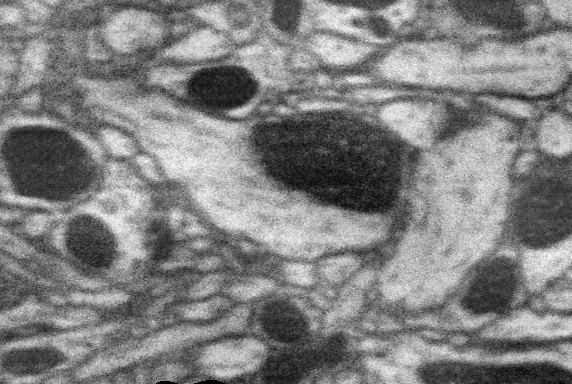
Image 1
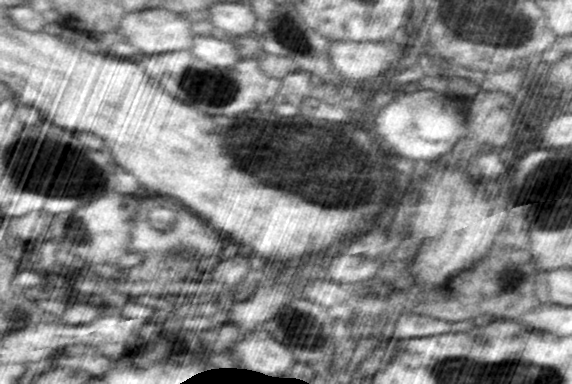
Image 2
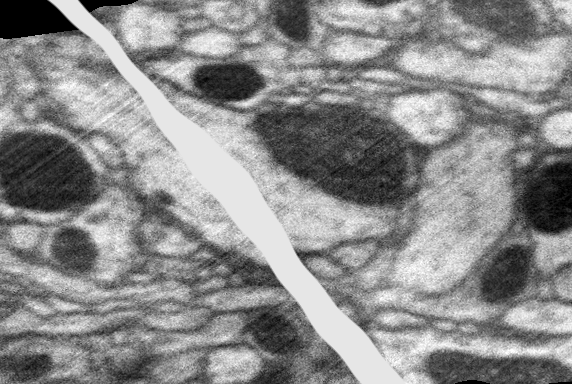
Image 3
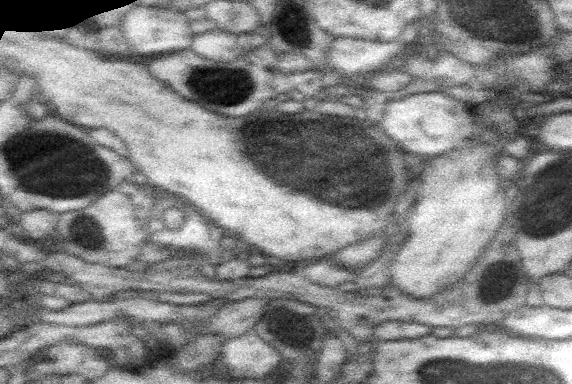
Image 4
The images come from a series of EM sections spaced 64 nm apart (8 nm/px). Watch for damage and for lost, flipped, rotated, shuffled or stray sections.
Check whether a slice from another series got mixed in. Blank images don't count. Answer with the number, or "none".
none

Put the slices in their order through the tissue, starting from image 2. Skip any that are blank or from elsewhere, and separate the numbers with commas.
2, 4, 3, 1

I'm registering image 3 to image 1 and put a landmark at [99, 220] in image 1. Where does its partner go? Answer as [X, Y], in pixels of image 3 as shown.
[85, 233]

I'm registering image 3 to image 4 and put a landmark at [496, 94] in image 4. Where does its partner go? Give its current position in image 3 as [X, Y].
[499, 91]

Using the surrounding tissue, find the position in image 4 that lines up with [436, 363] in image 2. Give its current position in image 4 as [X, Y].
[427, 365]

